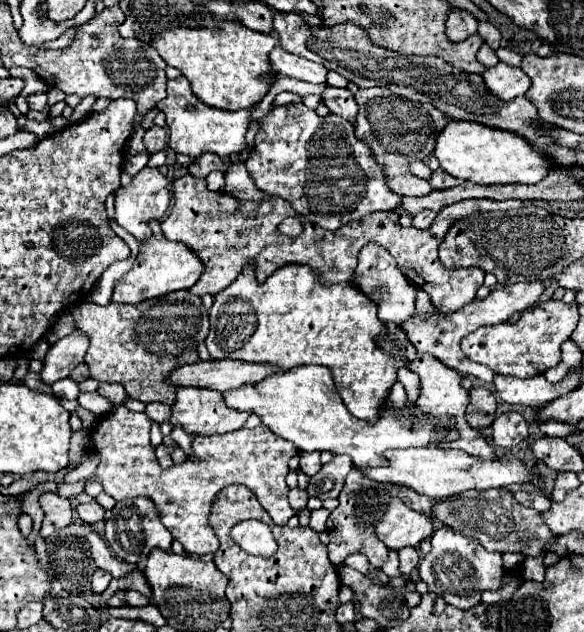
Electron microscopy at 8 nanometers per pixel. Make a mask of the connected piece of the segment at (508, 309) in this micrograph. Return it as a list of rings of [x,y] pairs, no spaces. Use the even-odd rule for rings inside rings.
[[[523,281],[523,283],[515,283],[515,285],[509,285],[509,287],[495,287],[483,301],[475,299],[473,303],[465,305],[463,309],[455,311],[453,315],[449,317],[439,317],[435,311],[433,311],[433,317],[429,321],[421,321],[419,315],[415,313],[405,325],[405,333],[409,337],[409,341],[415,345],[417,351],[423,351],[423,353],[429,353],[433,357],[437,357],[439,361],[443,361],[447,367],[453,367],[457,369],[459,373],[463,375],[475,375],[477,379],[481,381],[493,381],[493,371],[485,365],[477,365],[473,363],[471,359],[467,359],[461,351],[461,339],[465,335],[469,335],[471,331],[483,327],[483,325],[495,325],[495,323],[505,323],[513,317],[513,313],[523,313],[531,307],[535,307],[541,297],[545,293],[545,285],[541,281]]]

